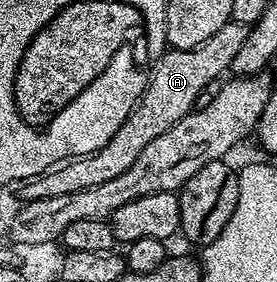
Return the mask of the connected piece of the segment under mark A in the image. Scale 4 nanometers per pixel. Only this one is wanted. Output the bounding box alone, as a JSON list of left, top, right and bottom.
[17,23,249,200]

